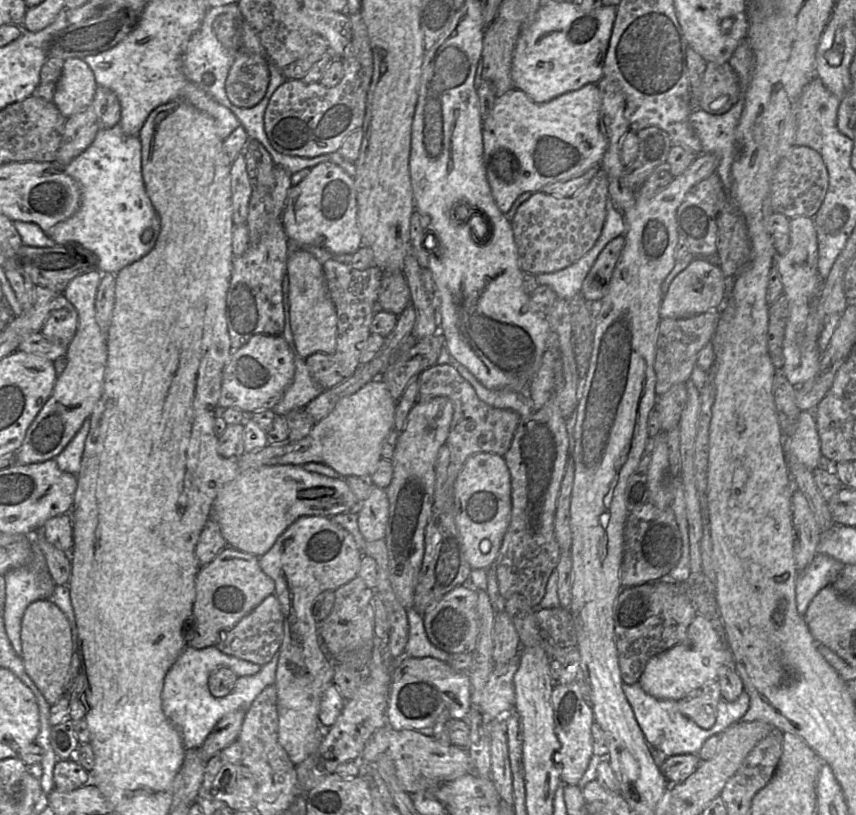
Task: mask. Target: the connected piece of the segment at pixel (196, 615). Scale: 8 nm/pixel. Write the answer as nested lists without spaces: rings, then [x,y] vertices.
[[[231,546],[224,547],[196,576],[196,596],[192,610],[194,636],[186,634],[187,646],[216,646],[223,635],[266,597],[275,594],[275,582],[261,568],[259,557]]]

